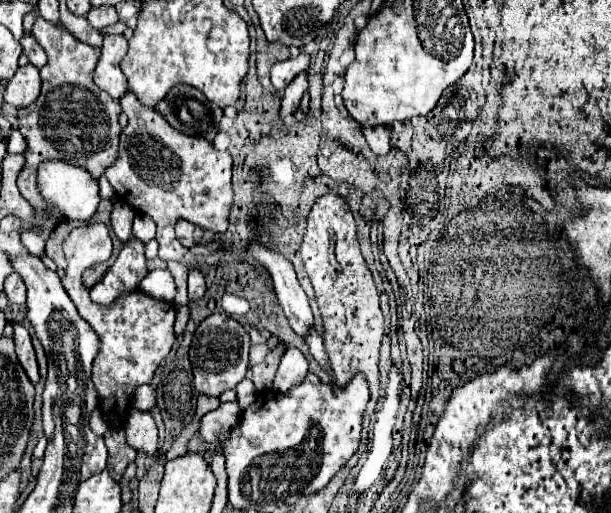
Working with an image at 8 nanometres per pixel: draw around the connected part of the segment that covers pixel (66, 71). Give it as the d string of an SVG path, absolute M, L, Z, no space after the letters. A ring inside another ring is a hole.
M40 16L34 22L32 34L46 50L48 64L40 70L42 92L36 102L26 108L18 108L20 132L28 142L28 150L24 154L26 166L18 176L18 188L34 210L44 210L50 204L40 196L36 182L40 162L62 160L88 170L90 176L98 180L118 156L118 136L122 132L118 116L122 108L118 100L102 92L92 80L100 60L100 48L82 44L78 38L74 38L74 34L46 24L46 20Z

